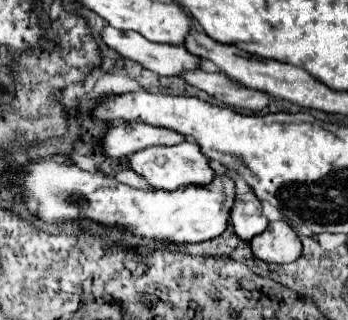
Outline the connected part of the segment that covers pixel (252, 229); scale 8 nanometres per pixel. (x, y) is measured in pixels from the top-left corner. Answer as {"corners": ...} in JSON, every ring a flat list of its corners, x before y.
{"corners":[[235,200,231,208,231,224,241,240,251,240,253,236,257,236,267,228,267,218,259,202,251,204,243,200]]}

